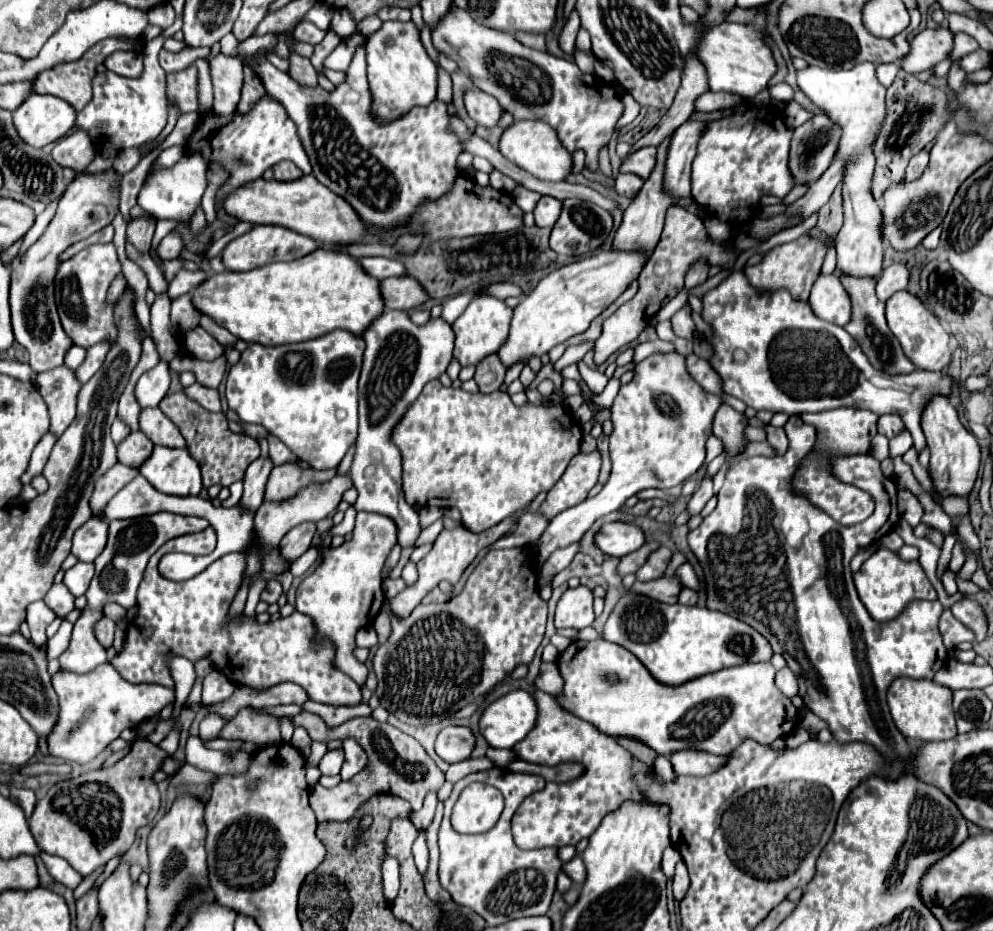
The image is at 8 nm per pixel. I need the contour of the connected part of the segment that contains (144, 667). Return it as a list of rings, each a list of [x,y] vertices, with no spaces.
[[[209,525],[199,533],[189,533],[167,541],[149,561],[145,577],[139,585],[137,615],[129,621],[121,653],[111,659],[119,675],[131,683],[159,683],[173,689],[173,677],[167,665],[167,655],[181,655],[189,661],[209,659],[213,667],[231,683],[263,691],[273,685],[291,681],[301,685],[311,701],[325,705],[359,705],[361,687],[335,667],[335,645],[321,639],[309,615],[293,611],[289,617],[259,623],[255,617],[237,615],[229,619],[229,605],[237,595],[243,573],[243,555],[225,555],[203,573],[189,581],[169,581],[159,575],[157,563],[165,553],[211,553],[215,549],[215,529]]]

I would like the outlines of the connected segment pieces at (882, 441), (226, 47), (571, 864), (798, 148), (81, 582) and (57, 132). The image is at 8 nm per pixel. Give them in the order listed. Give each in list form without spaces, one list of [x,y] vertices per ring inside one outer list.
[[[877,435],[871,443],[871,455],[877,459],[877,461],[883,461],[889,457],[889,439],[883,437],[883,435]]]
[[[228,33],[220,41],[221,53],[231,57],[238,57],[238,41],[233,33]]]
[[[573,857],[571,861],[563,863],[561,869],[563,869],[563,873],[567,873],[571,877],[573,883],[577,883],[577,885],[583,883],[583,879],[585,879],[585,865],[583,865],[581,857]]]
[[[815,113],[809,121],[799,125],[793,133],[789,151],[789,169],[791,177],[795,177],[795,185],[811,185],[819,179],[833,163],[837,145],[839,125],[825,113]]]
[[[77,563],[75,567],[71,567],[69,571],[65,571],[65,579],[63,583],[67,585],[67,589],[79,597],[79,595],[85,595],[91,579],[95,575],[95,565],[93,563]]]
[[[31,93],[15,111],[13,125],[31,147],[45,147],[65,137],[75,123],[75,109],[59,97]]]

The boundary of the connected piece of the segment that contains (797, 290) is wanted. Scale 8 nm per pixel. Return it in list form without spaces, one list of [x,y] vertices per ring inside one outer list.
[[[805,233],[791,243],[773,247],[769,253],[763,255],[763,259],[757,265],[745,267],[745,275],[749,283],[753,283],[761,291],[773,291],[773,289],[785,287],[795,299],[805,301],[809,299],[809,291],[813,287],[815,277],[819,277],[819,269],[825,261],[825,255],[827,255],[827,243],[823,239],[815,239]]]

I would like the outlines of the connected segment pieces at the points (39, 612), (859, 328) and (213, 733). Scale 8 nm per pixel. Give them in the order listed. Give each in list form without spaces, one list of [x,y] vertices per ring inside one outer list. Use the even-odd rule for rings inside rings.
[[[35,601],[27,607],[27,625],[31,629],[33,643],[37,643],[39,647],[47,645],[48,638],[45,637],[45,629],[55,617],[57,615],[45,605],[45,601]]]
[[[841,277],[841,283],[845,291],[851,297],[853,303],[853,319],[845,325],[847,333],[859,343],[871,365],[879,371],[891,373],[891,375],[903,375],[903,373],[913,373],[917,367],[909,361],[909,357],[903,353],[899,341],[893,337],[893,333],[887,327],[885,321],[885,303],[881,303],[875,295],[875,279],[857,279],[857,277]]]
[[[209,713],[209,715],[201,721],[199,737],[201,737],[201,739],[217,739],[217,733],[223,729],[223,725],[225,725],[225,721],[223,721],[219,715]]]

